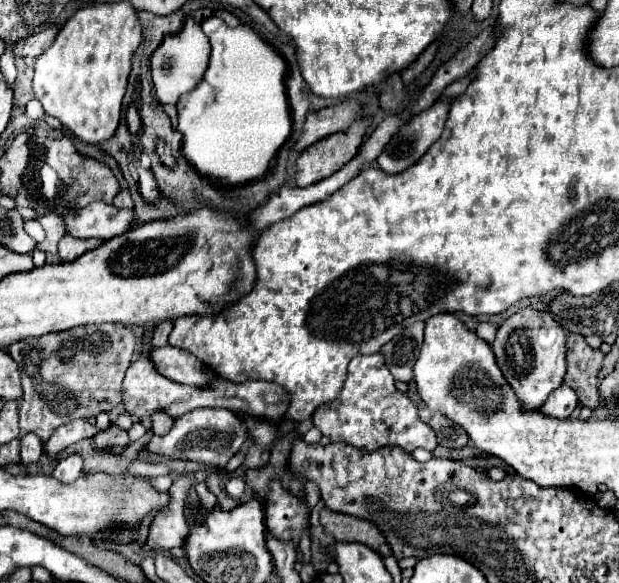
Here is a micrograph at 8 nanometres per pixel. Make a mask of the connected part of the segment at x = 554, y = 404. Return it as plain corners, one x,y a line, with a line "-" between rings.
561,385
553,391
553,395
547,397
547,401
541,405
541,413
549,415
549,417
557,417
557,419
565,419
573,413
573,409
577,407
577,395
569,385

